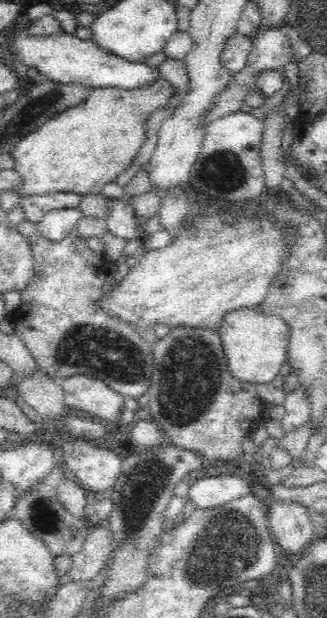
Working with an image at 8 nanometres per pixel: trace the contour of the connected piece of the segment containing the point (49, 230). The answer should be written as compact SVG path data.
M78 207L49 211L37 225L37 231L51 241L61 241L71 231L76 230L83 213Z

